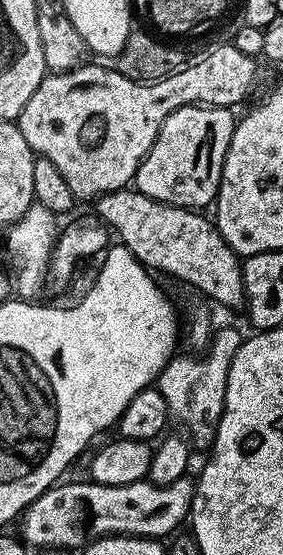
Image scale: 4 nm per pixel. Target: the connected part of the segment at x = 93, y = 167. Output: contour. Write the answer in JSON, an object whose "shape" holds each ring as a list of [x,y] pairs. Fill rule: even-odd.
{"shape":[[[233,44],[215,46],[203,54],[195,63],[184,65],[176,74],[165,76],[159,82],[134,82],[121,71],[107,66],[80,64],[74,70],[48,73],[37,84],[37,92],[29,96],[29,104],[20,112],[17,125],[21,136],[37,156],[53,160],[57,172],[65,176],[65,184],[74,192],[76,199],[94,200],[110,190],[122,190],[134,179],[143,157],[153,148],[161,123],[182,106],[225,106],[235,105],[255,86],[256,59],[237,52]]]}

